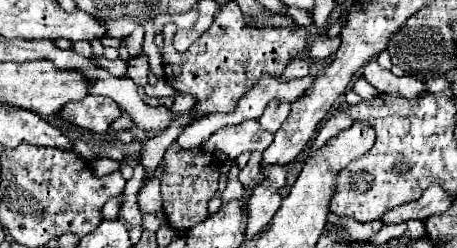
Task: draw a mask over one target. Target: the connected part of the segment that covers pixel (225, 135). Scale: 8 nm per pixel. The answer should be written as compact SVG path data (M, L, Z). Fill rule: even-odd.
M246 120L238 126L224 128L212 134L204 142L206 152L224 152L228 158L236 158L242 152L264 152L272 144L274 134L262 130L258 120Z

